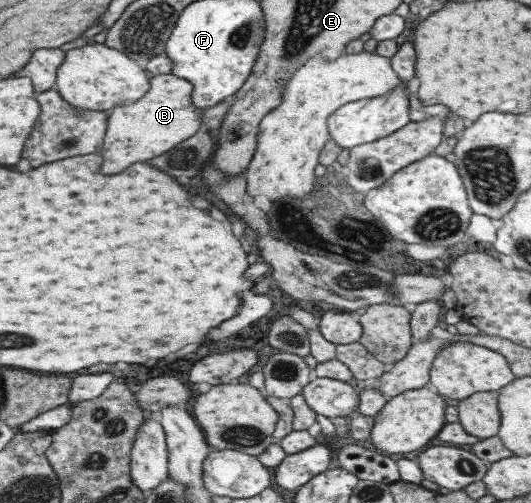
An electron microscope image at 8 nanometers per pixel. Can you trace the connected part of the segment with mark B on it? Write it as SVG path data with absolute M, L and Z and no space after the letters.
M156 74L148 79L150 87L136 101L110 109L103 138L100 173L114 175L136 161L146 161L167 153L178 143L201 130L202 109L190 100L192 84L180 76Z

